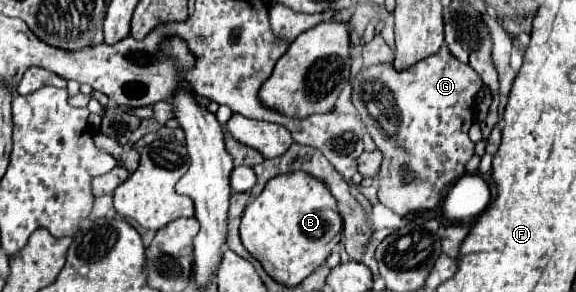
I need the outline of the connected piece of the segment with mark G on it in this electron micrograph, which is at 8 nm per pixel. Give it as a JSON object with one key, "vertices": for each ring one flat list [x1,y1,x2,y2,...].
{"vertices":[[442,45,438,53,402,71,398,71,390,63,380,63,370,65,356,75,356,79,352,81,350,101,362,117,366,131,374,139,378,151,384,155,382,169,378,175,378,199,384,207,404,217,411,212,433,210,439,206,444,197,444,189,448,189,458,177,464,175,464,165,474,155,474,143,468,137,468,129,474,123,474,97,480,89,480,75,472,67,456,61,448,53,446,45]]}

